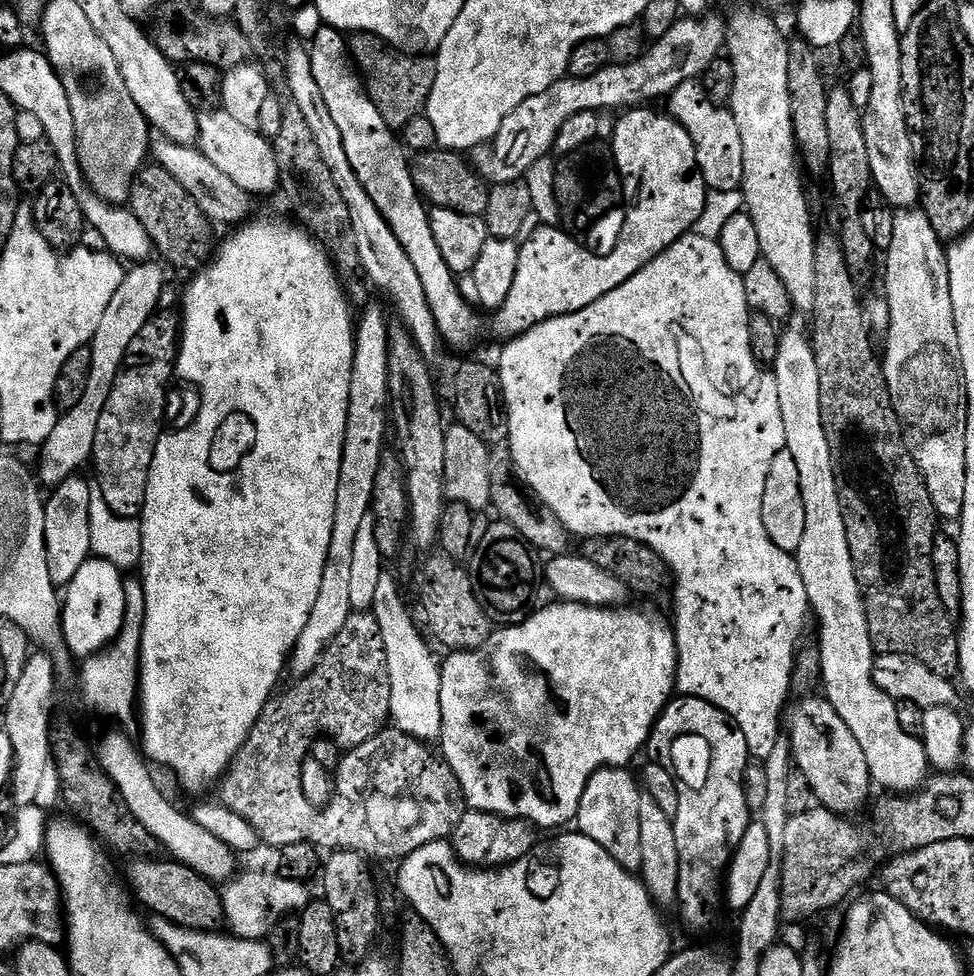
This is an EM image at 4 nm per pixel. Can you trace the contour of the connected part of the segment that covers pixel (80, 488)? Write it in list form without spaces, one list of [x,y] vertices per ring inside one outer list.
[[[77,474],[55,485],[47,497],[44,513],[46,514],[46,566],[50,566],[50,578],[58,586],[67,586],[82,570],[82,566],[93,555],[90,542],[90,502],[94,495],[91,483]]]

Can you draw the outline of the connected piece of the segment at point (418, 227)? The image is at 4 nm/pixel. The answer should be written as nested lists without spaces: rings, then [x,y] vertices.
[[[327,26],[318,30],[318,34],[310,42],[310,70],[314,70],[318,90],[322,90],[322,99],[326,101],[326,106],[330,106],[330,118],[334,118],[334,126],[342,130],[342,146],[346,146],[346,158],[350,166],[354,166],[354,174],[358,174],[358,182],[362,182],[374,206],[378,206],[382,218],[386,218],[390,230],[394,230],[394,238],[402,242],[402,250],[406,250],[406,258],[410,258],[410,262],[418,270],[423,289],[426,290],[427,301],[430,302],[435,320],[439,324],[441,341],[447,347],[448,344],[452,348],[466,347],[479,334],[480,320],[476,317],[475,310],[464,301],[464,296],[456,285],[458,283],[456,273],[450,270],[450,266],[446,266],[446,258],[442,258],[442,250],[438,250],[438,242],[434,242],[434,230],[430,230],[430,208],[416,188],[409,153],[394,129],[382,118],[378,106],[374,106],[374,102],[368,97],[368,90],[364,87],[352,53],[348,50],[345,33]]]

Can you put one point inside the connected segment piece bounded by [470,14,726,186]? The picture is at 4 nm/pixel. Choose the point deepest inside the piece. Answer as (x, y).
(692, 45)

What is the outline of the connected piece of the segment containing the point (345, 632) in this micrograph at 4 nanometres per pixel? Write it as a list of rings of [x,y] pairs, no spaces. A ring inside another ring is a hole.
[[[368,610],[353,611],[352,616],[346,618],[346,626],[342,626],[342,630],[338,630],[338,634],[332,639],[330,646],[322,654],[322,658],[316,663],[315,670],[309,672],[306,676],[299,677],[295,683],[296,685],[289,692],[282,693],[283,691],[281,691],[279,694],[273,695],[272,699],[268,701],[268,704],[262,710],[258,722],[252,728],[252,736],[255,739],[272,740],[272,749],[269,752],[251,752],[247,747],[238,750],[238,754],[232,759],[232,765],[228,767],[227,772],[224,773],[218,785],[218,791],[220,791],[220,796],[218,796],[219,803],[230,810],[234,810],[234,814],[242,814],[242,818],[246,818],[254,826],[256,832],[259,833],[261,841],[265,845],[269,844],[273,850],[279,850],[286,846],[294,846],[294,842],[308,842],[315,845],[321,843],[319,826],[308,824],[310,805],[306,794],[302,790],[302,766],[304,765],[304,761],[309,759],[312,745],[321,739],[321,737],[324,737],[333,740],[341,750],[357,748],[358,746],[362,746],[362,742],[366,742],[378,735],[379,732],[383,732],[389,723],[392,714],[390,710],[390,674],[388,673],[388,663],[386,662],[386,642],[382,642],[382,626],[378,624],[378,618]]]

